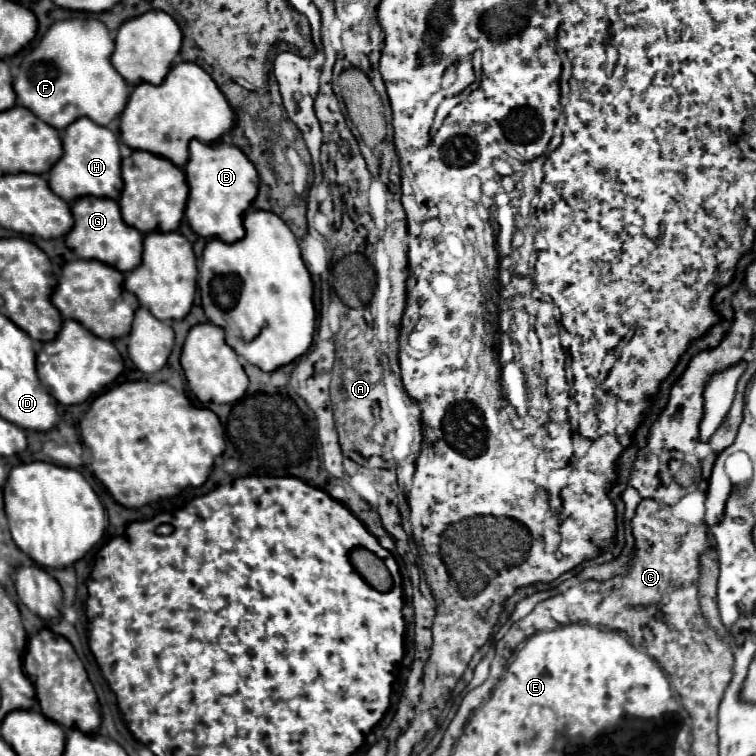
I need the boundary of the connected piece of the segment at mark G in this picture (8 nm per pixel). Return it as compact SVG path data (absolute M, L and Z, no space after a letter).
M81 197L71 203L71 213L73 213L75 225L65 235L65 245L79 259L97 259L101 263L115 267L121 273L131 271L131 267L139 263L139 251L143 251L143 245L141 245L143 233L123 223L117 201L101 199L101 197Z

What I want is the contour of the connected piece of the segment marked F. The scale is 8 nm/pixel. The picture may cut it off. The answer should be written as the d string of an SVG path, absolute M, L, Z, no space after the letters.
M99 19L55 21L41 41L23 55L13 81L17 101L23 103L23 107L31 107L39 119L51 123L55 129L67 127L67 123L73 123L79 115L87 115L99 125L109 125L121 115L129 95L127 81L111 63L113 49L113 37Z

